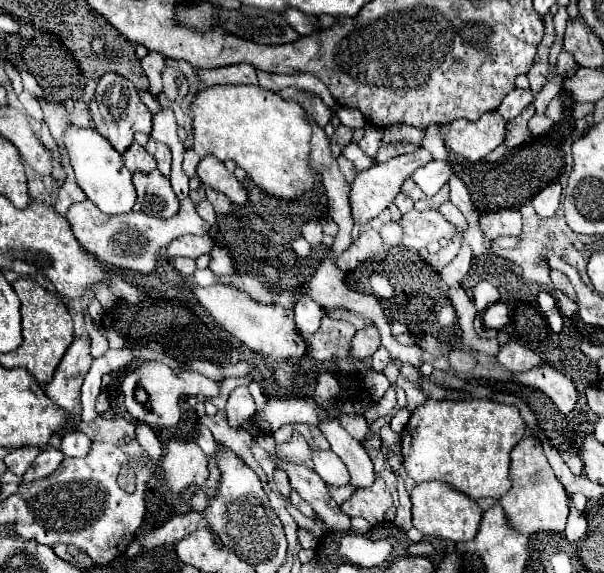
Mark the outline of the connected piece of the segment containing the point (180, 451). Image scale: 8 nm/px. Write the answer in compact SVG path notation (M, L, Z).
M170 441L160 465L166 473L166 483L172 491L180 491L194 483L200 487L200 495L196 495L196 501L200 501L202 509L206 507L208 501L204 497L204 485L208 481L208 459L194 441Z

